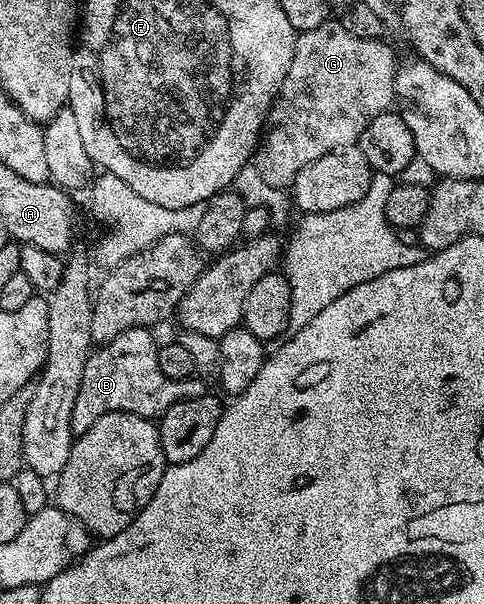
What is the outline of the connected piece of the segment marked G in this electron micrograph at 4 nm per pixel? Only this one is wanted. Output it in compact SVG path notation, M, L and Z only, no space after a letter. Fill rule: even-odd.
M334 19L305 33L296 34L290 71L286 71L280 94L272 102L260 144L254 154L258 175L262 175L270 187L287 190L306 163L314 163L314 159L322 159L322 155L330 155L339 149L353 148L359 142L362 131L366 131L366 123L393 108L398 60L386 42L384 39L362 39L350 35L350 31L346 31L346 27Z

